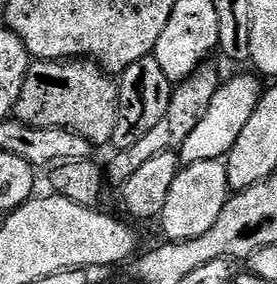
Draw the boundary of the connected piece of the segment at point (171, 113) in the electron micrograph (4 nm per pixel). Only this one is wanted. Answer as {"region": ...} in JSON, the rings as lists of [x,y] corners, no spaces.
{"region":[[[206,63],[198,67],[186,81],[176,82],[163,119],[159,119],[159,123],[155,123],[155,127],[151,127],[151,131],[147,131],[147,135],[143,135],[143,139],[139,139],[139,143],[126,149],[116,150],[112,154],[114,157],[110,159],[109,167],[107,166],[108,180],[110,182],[113,180],[114,186],[120,187],[125,184],[127,179],[131,179],[131,175],[135,175],[135,171],[139,171],[139,167],[143,167],[143,163],[155,159],[155,155],[177,153],[181,145],[185,143],[185,139],[191,135],[192,131],[195,131],[199,121],[205,117],[222,80],[222,74],[217,74],[213,63]]]}

